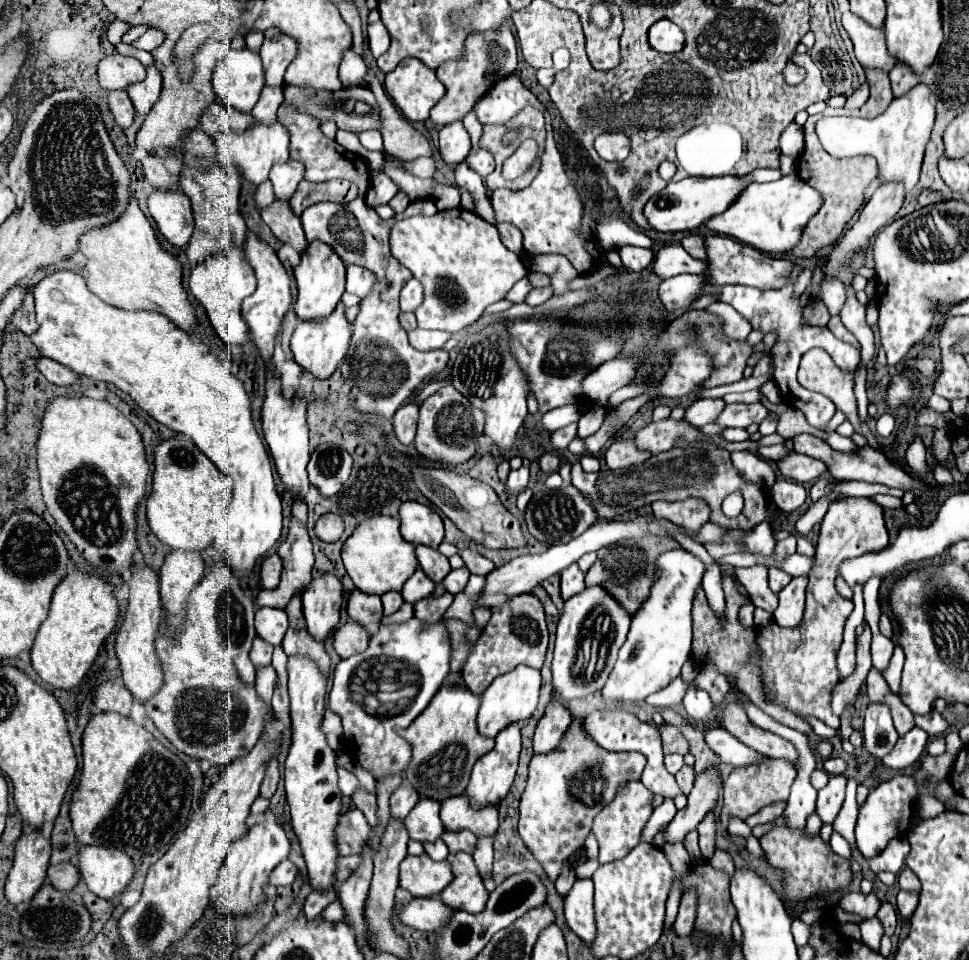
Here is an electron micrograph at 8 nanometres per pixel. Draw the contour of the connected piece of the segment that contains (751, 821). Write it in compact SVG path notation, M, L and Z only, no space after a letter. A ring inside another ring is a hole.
M782 802L766 806L766 808L762 808L760 812L756 812L754 816L750 816L750 818L746 820L746 824L748 824L750 828L760 826L760 824L770 824L770 822L774 822L774 818L778 818L778 816L782 814L782 810L785 810L785 808L786 803Z

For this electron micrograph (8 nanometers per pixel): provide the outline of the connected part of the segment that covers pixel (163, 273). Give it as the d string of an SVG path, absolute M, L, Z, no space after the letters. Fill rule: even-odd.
M132 196L128 210L120 220L92 230L80 238L80 252L88 258L84 278L88 288L106 304L126 310L150 310L168 316L182 332L192 336L196 312L182 286L182 266L174 254L162 248L148 218Z

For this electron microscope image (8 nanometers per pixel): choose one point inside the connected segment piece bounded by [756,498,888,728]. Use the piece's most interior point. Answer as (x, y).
(799, 670)

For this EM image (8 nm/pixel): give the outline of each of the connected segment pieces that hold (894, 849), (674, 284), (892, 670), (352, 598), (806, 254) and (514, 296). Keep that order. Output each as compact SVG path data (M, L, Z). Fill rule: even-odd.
M900 836L900 838L894 838L888 848L883 850L878 856L866 860L868 866L872 866L872 870L878 874L878 872L898 872L900 866L904 864L904 858L906 854L910 852L910 844L908 844L908 838L906 836Z
M680 274L664 280L658 288L658 296L666 308L666 312L674 312L678 308L686 308L696 300L700 288L704 286L704 276L694 274Z
M900 646L894 648L894 656L890 660L890 666L886 672L882 672L882 676L886 678L890 690L898 696L900 694L900 672L902 672L902 664L904 664L904 652Z
M354 588L348 596L348 616L362 626L376 626L382 618L382 602L376 594L364 594Z
M818 114L808 116L808 122L804 124L806 146L798 160L798 176L812 188L820 190L820 194L824 196L824 202L822 202L820 210L816 212L816 216L812 216L812 220L804 228L800 244L796 244L796 248L788 250L786 256L790 256L790 258L814 258L822 248L834 244L842 236L844 226L848 226L854 212L860 208L864 188L870 184L872 178L878 176L878 164L876 164L876 158L872 158L872 156L856 156L856 158L848 158L848 160L830 158L822 150L822 146L818 144L818 138L814 134L816 120L818 120Z
M522 278L522 280L518 280L518 282L512 286L512 290L506 294L506 300L512 302L512 304L522 304L522 302L526 300L526 296L528 296L530 290L532 290L532 286L530 286L528 278Z

